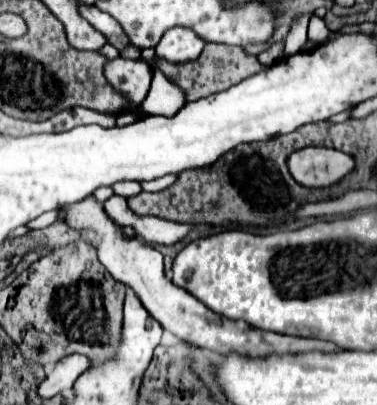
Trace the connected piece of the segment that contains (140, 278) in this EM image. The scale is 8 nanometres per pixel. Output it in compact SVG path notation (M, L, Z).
M88 197L80 203L64 207L66 221L70 227L76 229L92 229L102 237L102 243L98 245L98 259L100 263L114 275L120 283L126 283L128 287L134 289L142 305L148 309L148 313L154 315L154 319L180 337L182 341L194 343L198 347L206 347L214 353L242 353L242 355L268 355L268 353L300 353L300 351L338 351L334 343L326 343L320 339L302 339L302 337L288 337L288 335L278 335L270 331L260 331L244 321L230 321L226 317L216 315L210 311L206 305L202 305L196 297L192 297L188 291L182 287L168 283L164 277L164 265L162 265L162 253L150 245L140 243L136 237L124 237L124 233L108 219L108 215L102 209L102 203L98 203L94 197Z

